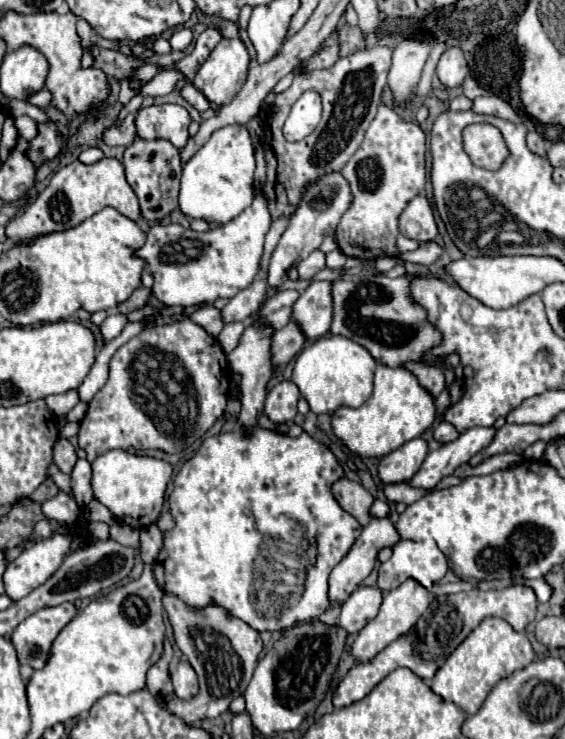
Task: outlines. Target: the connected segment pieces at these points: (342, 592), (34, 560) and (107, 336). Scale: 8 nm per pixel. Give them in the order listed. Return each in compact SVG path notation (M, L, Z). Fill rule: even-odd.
M372 518L370 524L362 530L360 538L354 542L354 546L350 548L350 552L332 568L330 578L328 578L328 598L332 604L342 604L344 600L348 600L348 596L360 586L360 582L372 572L374 562L376 562L376 554L380 548L384 546L394 546L400 540L394 524L388 518Z
M54 532L50 538L34 542L4 572L6 594L12 600L28 596L34 588L44 584L70 554L72 536Z
M110 314L110 316L104 320L104 324L100 326L104 344L108 344L110 340L114 340L114 338L122 332L122 328L124 328L126 324L128 324L128 320L126 320L124 314Z

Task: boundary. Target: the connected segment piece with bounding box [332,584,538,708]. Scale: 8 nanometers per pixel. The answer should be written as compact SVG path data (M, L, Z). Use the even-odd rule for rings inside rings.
M512 584L504 590L478 590L472 588L470 592L460 592L460 594L448 594L448 596L438 596L434 602L428 606L428 610L422 614L418 624L404 636L400 636L396 642L392 642L384 652L380 652L374 660L366 664L356 664L348 670L346 678L340 682L338 690L334 692L334 706L344 708L350 706L358 700L362 700L384 676L388 676L392 670L404 666L410 668L416 676L422 680L432 680L438 668L446 662L446 658L468 638L468 634L484 620L490 616L498 616L506 620L516 632L524 632L530 622L536 618L536 608L538 600L536 594L530 586L520 586Z

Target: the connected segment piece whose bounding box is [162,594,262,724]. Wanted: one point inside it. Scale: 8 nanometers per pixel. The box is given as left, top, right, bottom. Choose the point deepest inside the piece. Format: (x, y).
(223, 651)

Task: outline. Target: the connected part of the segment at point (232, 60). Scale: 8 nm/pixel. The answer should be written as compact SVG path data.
M222 38L208 60L200 66L194 86L214 104L224 106L234 100L248 78L250 54L240 38Z

